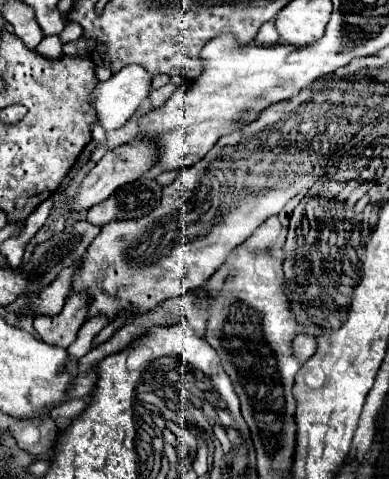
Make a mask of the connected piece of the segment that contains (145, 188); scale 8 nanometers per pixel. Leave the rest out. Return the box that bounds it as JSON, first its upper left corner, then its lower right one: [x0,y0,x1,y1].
[86,178,162,226]

